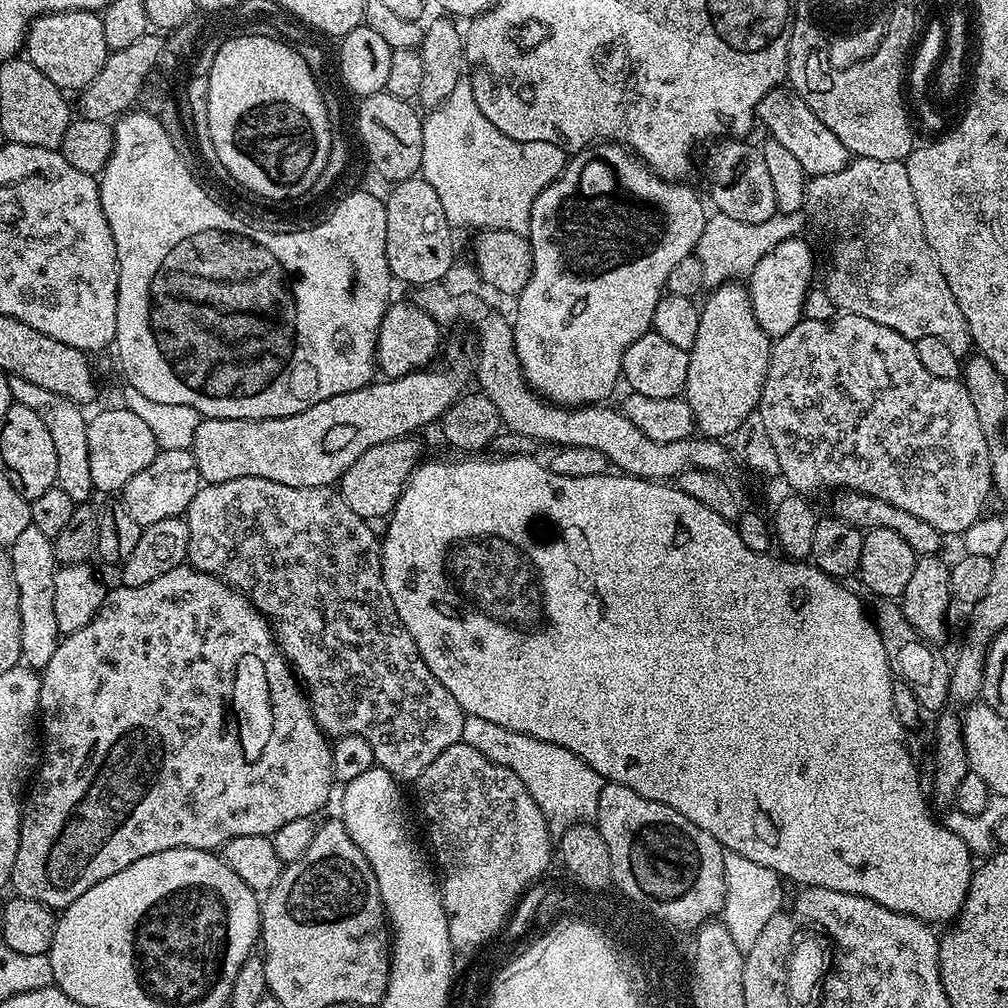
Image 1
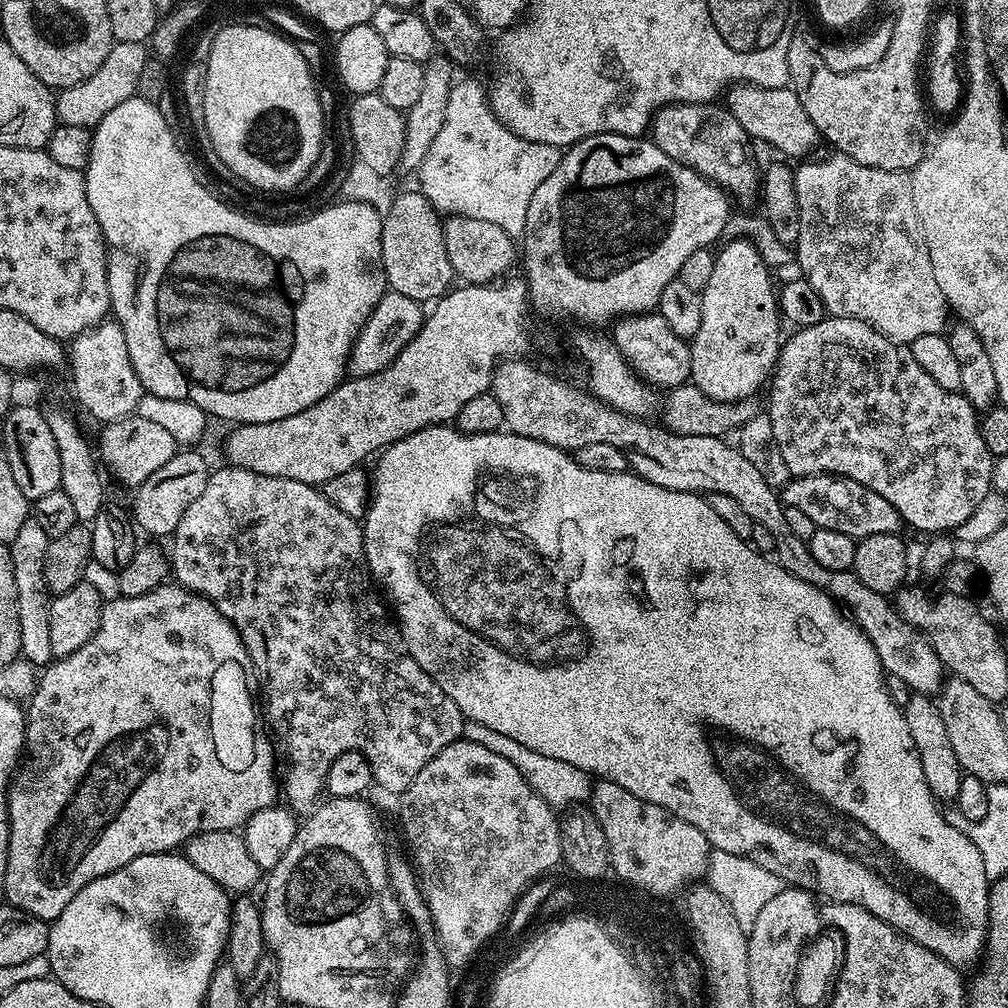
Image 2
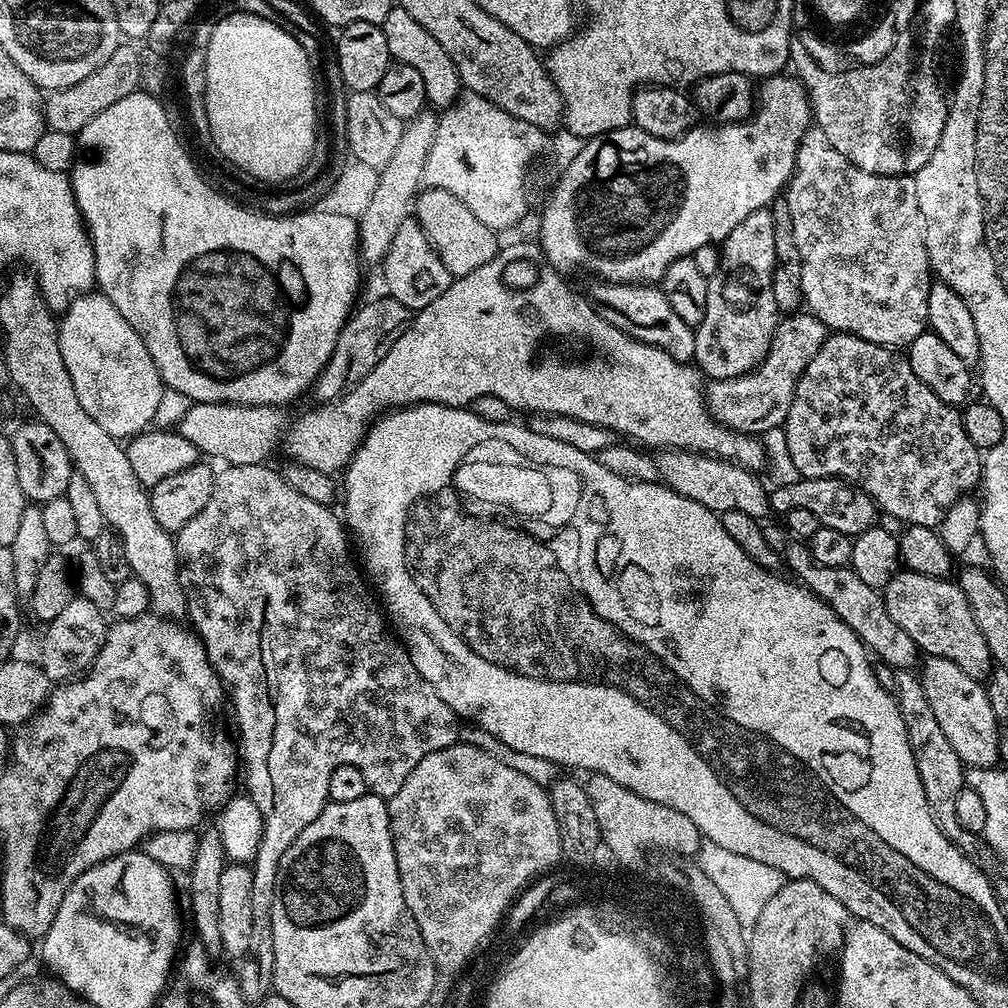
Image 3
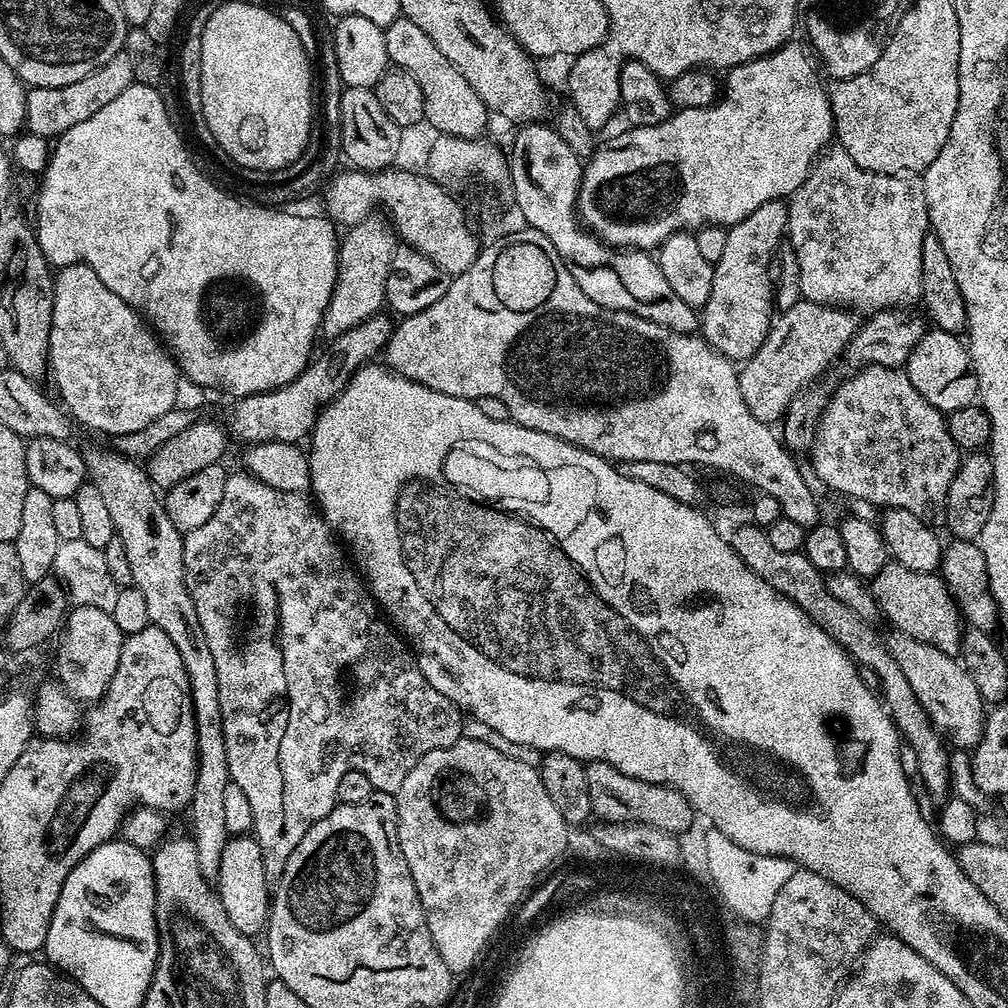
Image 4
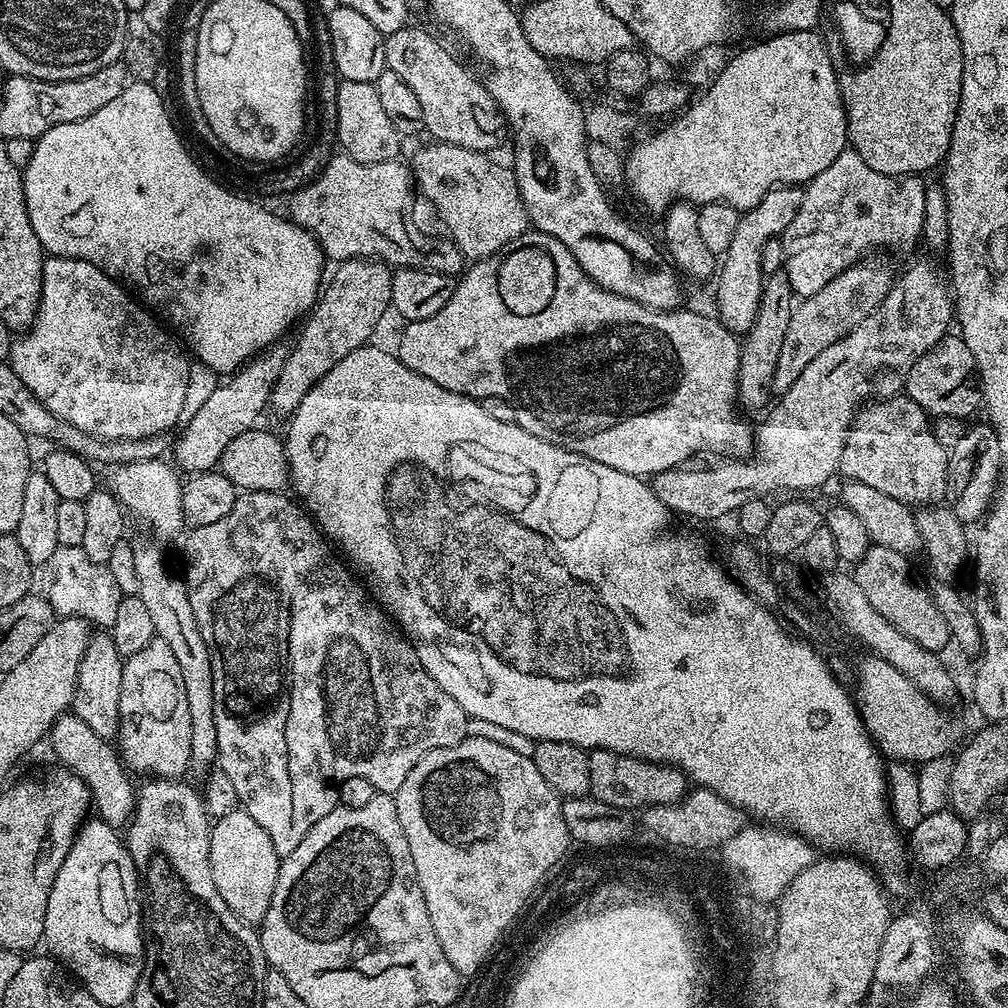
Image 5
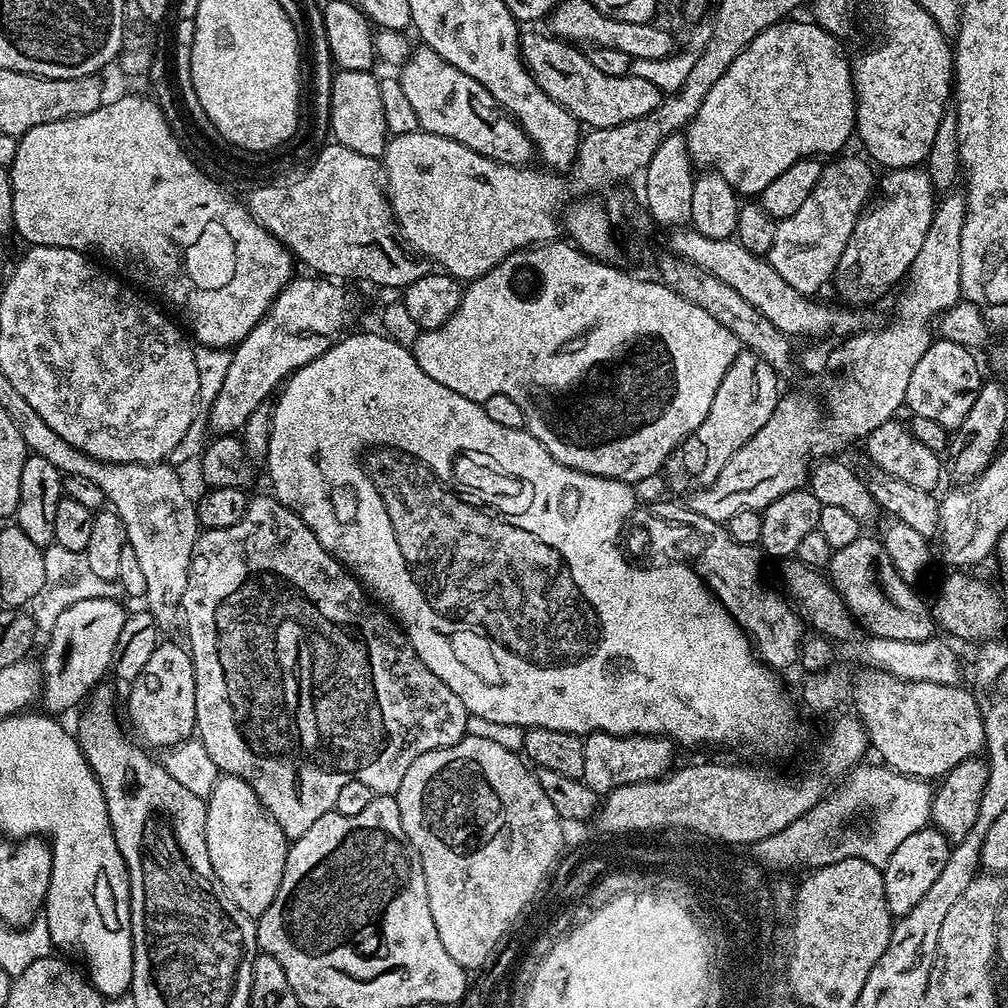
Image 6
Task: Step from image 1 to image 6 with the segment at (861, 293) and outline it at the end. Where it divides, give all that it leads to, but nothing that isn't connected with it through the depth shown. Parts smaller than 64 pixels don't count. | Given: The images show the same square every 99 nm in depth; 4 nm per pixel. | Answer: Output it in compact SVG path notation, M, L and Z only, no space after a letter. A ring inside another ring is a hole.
M848 156L845 160L835 160L823 167L820 181L810 190L810 198L802 202L801 208L777 223L774 242L766 257L784 281L790 282L803 296L816 294L827 280L829 283L833 279L842 250L850 242L856 217L865 211L878 184L877 173L872 173L873 165L867 159Z

